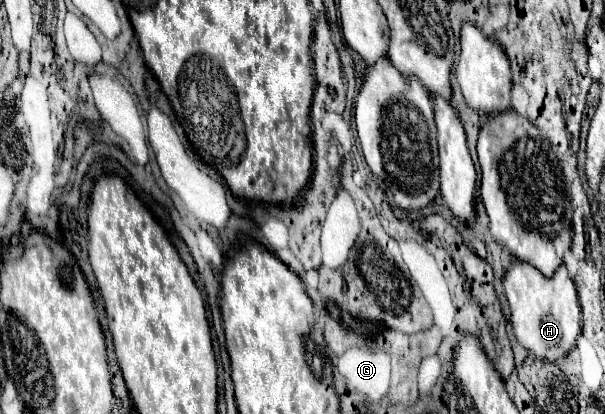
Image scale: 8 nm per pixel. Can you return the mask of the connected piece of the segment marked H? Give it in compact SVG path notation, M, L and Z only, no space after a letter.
M514 258L502 278L502 286L512 312L510 322L514 336L526 350L538 358L554 362L576 344L580 332L580 302L564 264L552 278L546 278L538 268L532 268L532 264L524 264Z

